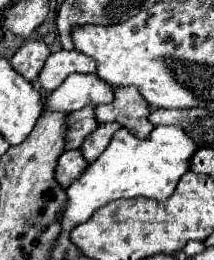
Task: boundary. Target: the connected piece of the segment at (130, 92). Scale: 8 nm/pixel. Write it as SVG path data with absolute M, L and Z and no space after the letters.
M132 86L116 88L114 102L96 106L96 118L100 118L100 124L118 122L120 126L132 130L138 138L148 138L148 134L154 128L148 120L148 114L150 114L148 102Z

